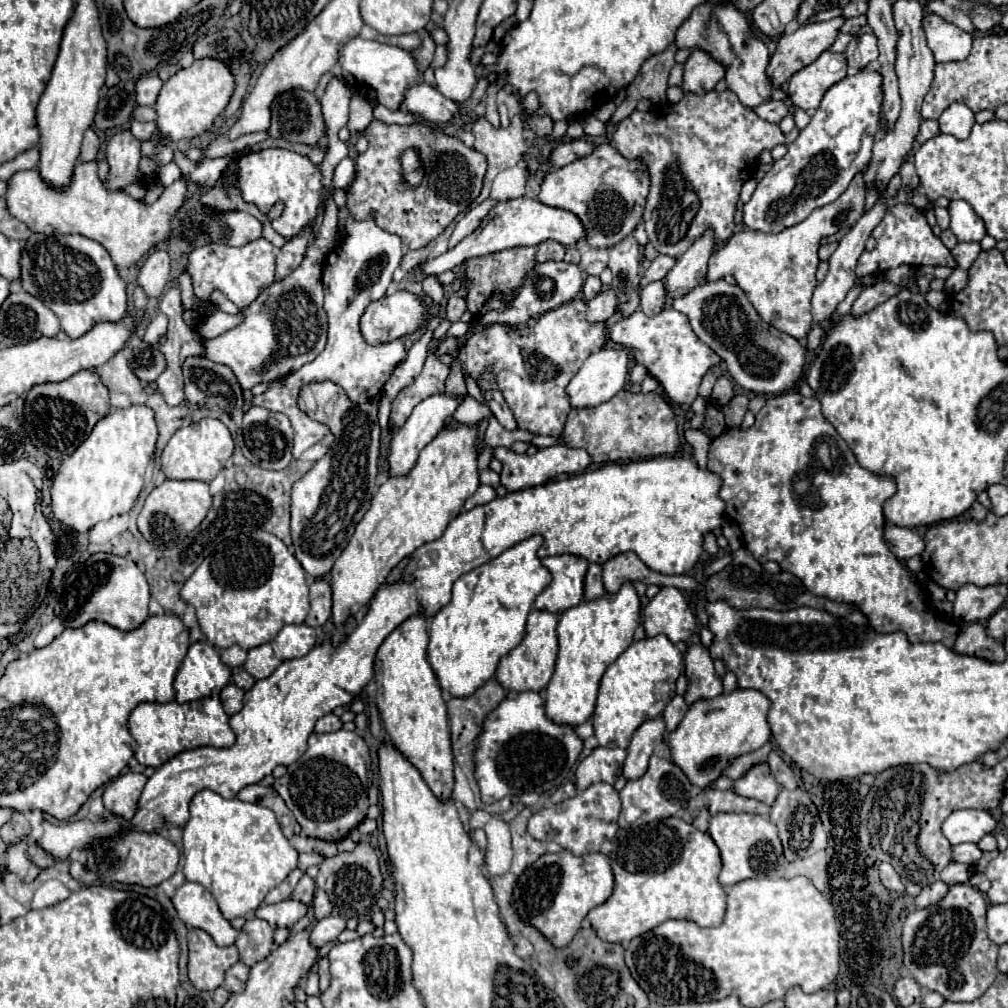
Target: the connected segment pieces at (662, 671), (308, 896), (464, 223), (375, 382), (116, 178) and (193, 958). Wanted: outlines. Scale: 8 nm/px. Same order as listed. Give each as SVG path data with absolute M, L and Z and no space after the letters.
M663 635L631 643L617 657L617 661L607 667L599 683L599 695L593 713L593 727L599 745L627 749L639 725L663 713L669 697L655 697L655 687L659 683L667 683L671 687L671 693L675 693L675 681L681 673L681 665L683 665L683 653Z
M303 875L303 877L299 879L295 891L293 891L293 899L295 899L295 901L303 901L305 905L311 905L313 895L315 895L315 881L313 881L311 877Z
M487 199L487 201L479 203L475 209L471 209L471 211L457 223L457 227L455 227L455 231L453 231L451 239L449 239L449 247L455 247L463 237L467 237L469 233L473 233L473 231L481 225L483 217L487 217L487 213L489 213L497 203L499 203L499 201L495 201L495 199Z
M339 209L339 223L345 225L345 239L341 239L325 259L323 267L323 289L325 289L325 313L329 319L329 335L325 349L317 355L315 361L303 365L299 371L285 375L281 381L271 383L271 387L263 393L253 397L253 405L265 407L269 411L285 413L295 429L295 445L293 457L299 459L305 449L319 443L329 429L323 423L309 419L297 407L297 395L303 385L311 381L325 381L331 379L345 389L345 393L355 403L373 401L377 399L379 391L383 389L385 381L391 377L393 369L405 359L405 345L403 341L391 341L385 345L369 345L359 329L359 317L365 313L371 301L379 301L385 297L385 291L393 279L397 265L403 259L403 243L397 235L391 235L379 229L371 219L369 221L355 221L347 209Z
M117 131L107 143L107 163L109 175L103 181L107 191L121 191L131 183L143 187L155 185L155 177L143 175L139 169L141 161L141 141L133 137L131 131Z
M191 929L189 941L189 979L199 991L215 991L223 979L225 971L239 961L239 951L235 945L217 947L215 941L203 929Z

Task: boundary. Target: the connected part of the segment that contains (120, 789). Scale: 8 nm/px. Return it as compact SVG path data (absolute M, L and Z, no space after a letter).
M123 773L121 777L117 777L113 783L107 785L105 793L103 793L103 803L105 807L121 817L125 823L131 821L131 817L139 811L137 801L141 797L141 791L147 783L147 777L143 773Z

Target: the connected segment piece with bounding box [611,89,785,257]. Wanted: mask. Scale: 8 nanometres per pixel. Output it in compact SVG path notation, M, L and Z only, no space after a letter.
M725 89L723 93L709 91L705 95L687 93L675 105L661 105L647 113L633 111L633 115L617 125L611 137L611 147L617 149L623 157L639 159L645 163L651 181L647 205L643 211L647 237L659 253L671 257L683 255L707 229L713 231L717 245L723 245L733 235L733 215L739 201L739 189L753 175L757 155L765 149L771 151L773 147L783 143L785 135L779 125L759 119L751 109L741 105L735 93L731 93L729 89Z

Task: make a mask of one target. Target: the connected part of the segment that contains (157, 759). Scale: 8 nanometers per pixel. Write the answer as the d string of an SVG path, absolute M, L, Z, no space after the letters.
M207 697L191 703L141 703L129 715L129 733L137 741L135 757L141 765L161 767L171 757L197 747L231 747L235 733L229 727L229 717L219 699Z

